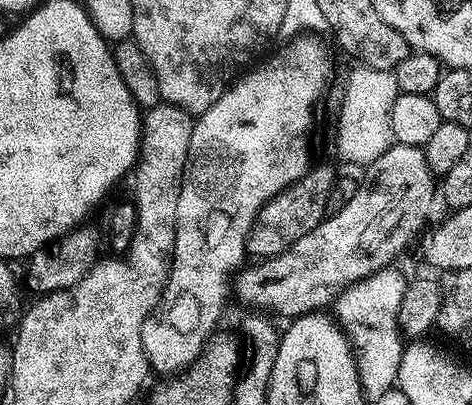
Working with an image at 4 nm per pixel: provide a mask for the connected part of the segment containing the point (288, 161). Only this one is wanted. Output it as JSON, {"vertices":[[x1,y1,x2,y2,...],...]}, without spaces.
{"vertices":[[304,32,296,37,300,36,301,38,294,39,289,46,282,47,277,54,270,55,261,66,253,65,247,72,241,73,233,81,232,85,224,91,222,97,205,114,199,115,193,121,188,159,184,165,184,175,180,181,180,191,178,192,176,239,172,249,172,265,168,268,168,282,164,285,164,294,160,297,160,305,153,310,151,316,142,324,142,348,148,357,149,367,155,373,157,370,160,376,171,376,183,370,204,350,210,335,219,327,216,325,219,324,220,317,224,314,224,301,230,298,230,277,237,267,245,261,243,258,246,258,248,233,254,224,256,213,278,192,282,192,287,186,294,184,310,169,310,161,308,162,308,133,312,130,312,113,315,112,316,105,319,104,320,97,323,96,324,89,327,88,328,81,332,78,332,54,328,51,328,46,322,39,315,38,315,33]]}

